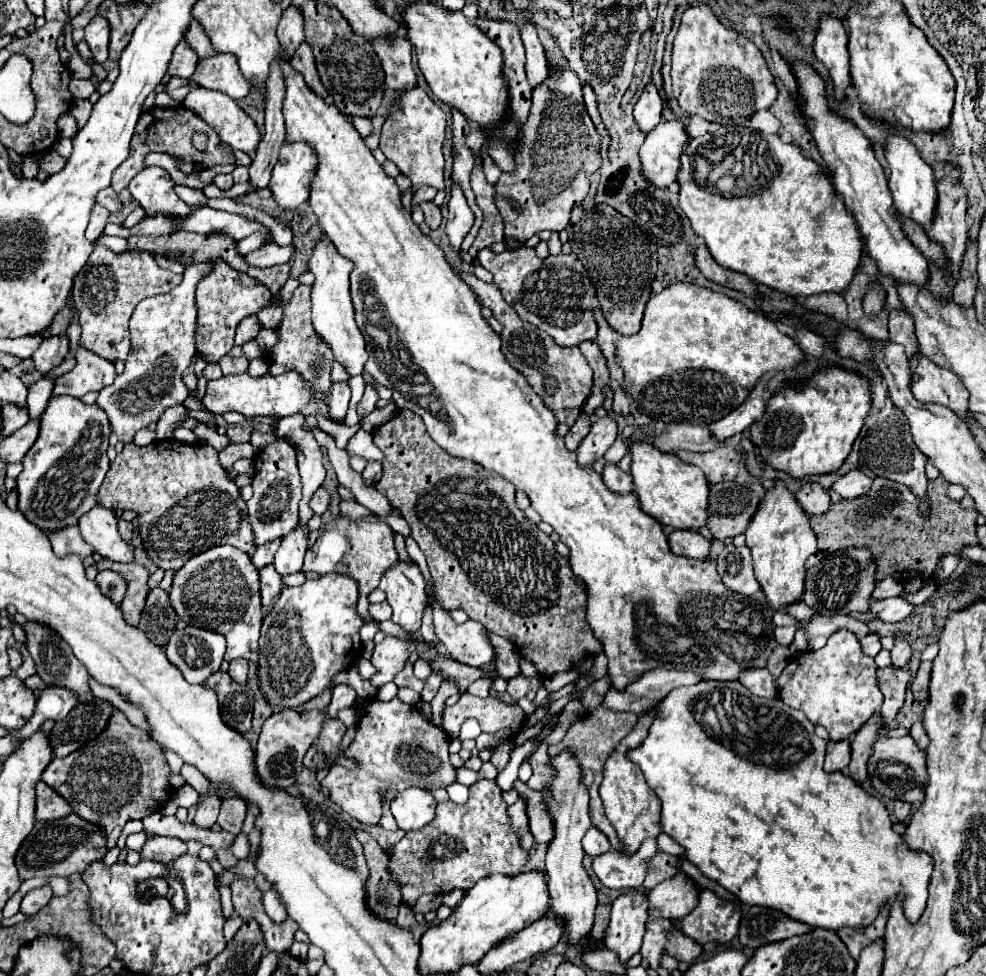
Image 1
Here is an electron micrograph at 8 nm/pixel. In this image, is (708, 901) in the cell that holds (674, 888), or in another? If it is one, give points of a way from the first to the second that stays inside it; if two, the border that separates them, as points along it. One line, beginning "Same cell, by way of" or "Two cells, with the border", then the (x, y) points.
Two cells, with the border (680, 920), (683, 917), (685, 917), (685, 915), (688, 915), (691, 911), (693, 911), (695, 907), (697, 907), (698, 894), (700, 889)

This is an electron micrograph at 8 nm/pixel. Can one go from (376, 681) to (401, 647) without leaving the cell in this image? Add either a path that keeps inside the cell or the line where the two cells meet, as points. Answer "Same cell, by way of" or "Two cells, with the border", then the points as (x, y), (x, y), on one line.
Same cell, by way of (383, 677)

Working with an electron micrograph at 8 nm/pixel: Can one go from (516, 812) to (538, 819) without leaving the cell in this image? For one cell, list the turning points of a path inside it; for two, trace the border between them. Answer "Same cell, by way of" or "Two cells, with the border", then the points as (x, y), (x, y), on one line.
Two cells, with the border (520, 798), (524, 798), (525, 800), (529, 829), (533, 834), (534, 843)

